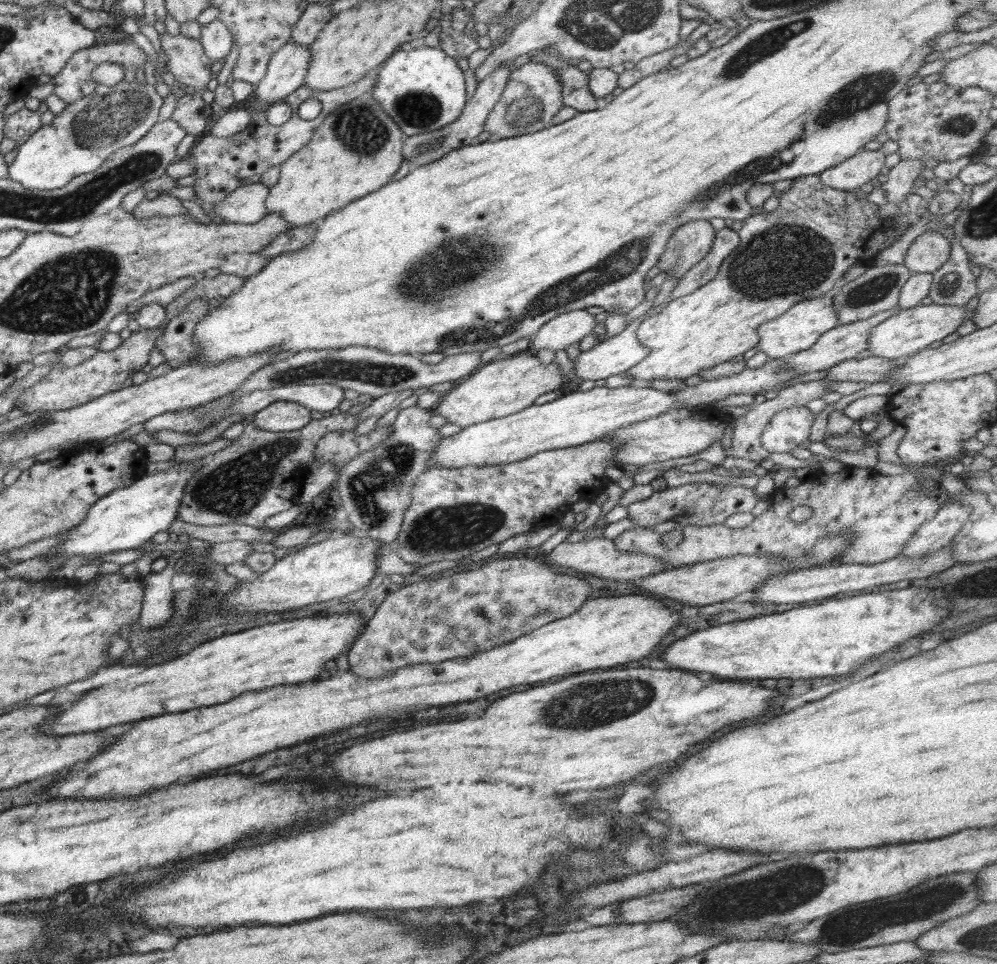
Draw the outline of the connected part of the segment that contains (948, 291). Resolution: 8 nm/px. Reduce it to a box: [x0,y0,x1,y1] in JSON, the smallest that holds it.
[928,226,980,306]

